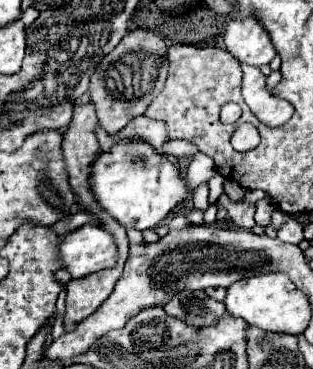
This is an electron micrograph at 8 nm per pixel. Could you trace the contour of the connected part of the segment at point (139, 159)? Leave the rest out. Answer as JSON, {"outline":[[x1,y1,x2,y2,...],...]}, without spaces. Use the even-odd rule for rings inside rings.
{"outline":[[113,139,111,151,99,151,89,169,89,187,99,207,125,229,159,227,177,203,191,197,191,189,169,157,139,139]]}

